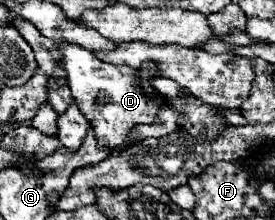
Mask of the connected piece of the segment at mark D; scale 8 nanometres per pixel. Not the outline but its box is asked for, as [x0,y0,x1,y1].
[55,41,165,151]

